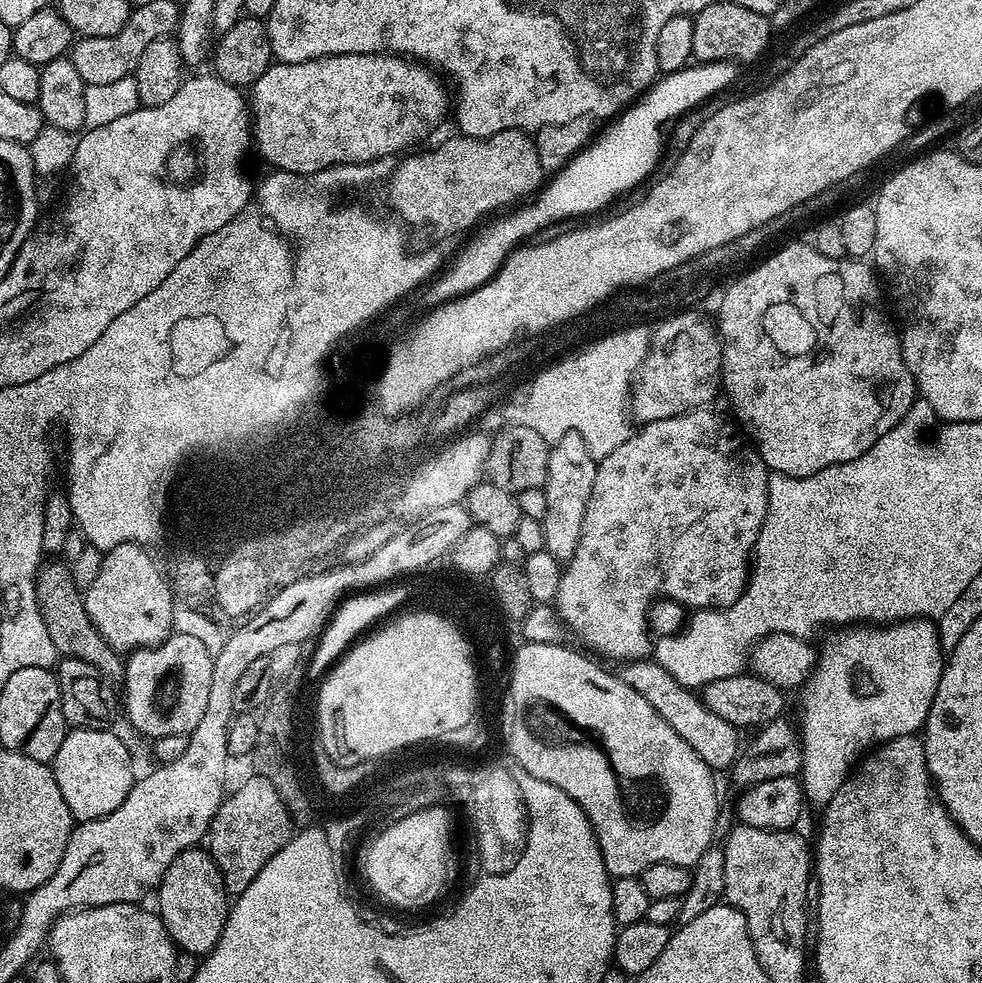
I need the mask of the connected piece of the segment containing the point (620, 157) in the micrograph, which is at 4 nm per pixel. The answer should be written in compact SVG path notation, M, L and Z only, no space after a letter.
M724 61L690 64L687 68L680 68L659 77L643 96L615 117L605 131L603 129L588 147L583 148L561 172L555 173L539 189L535 199L528 202L533 204L525 203L520 206L525 208L517 207L512 210L517 212L509 211L504 214L509 216L501 215L496 218L501 220L493 219L489 228L481 227L481 232L461 250L460 257L449 266L448 273L445 276L437 275L427 285L429 305L435 306L445 300L454 300L457 296L465 296L466 293L483 286L504 265L504 259L532 238L527 236L534 235L539 228L544 228L555 220L564 220L567 216L596 212L615 196L628 191L644 178L646 180L659 164L663 151L663 130L686 112L719 95L720 91L739 78L740 72L741 67L735 61Z

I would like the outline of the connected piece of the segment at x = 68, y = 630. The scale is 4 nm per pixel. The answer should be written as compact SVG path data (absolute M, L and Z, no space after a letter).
M44 562L36 570L36 604L46 622L46 634L50 634L50 642L54 642L61 657L90 662L90 666L94 666L94 670L98 670L112 688L121 689L124 685L125 657L112 648L102 634L98 634L94 622L90 622L90 614L86 614L81 589L72 581L69 565L59 563Z

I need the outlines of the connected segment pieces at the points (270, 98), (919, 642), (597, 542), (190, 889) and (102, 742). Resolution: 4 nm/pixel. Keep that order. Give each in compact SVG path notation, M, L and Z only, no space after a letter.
M347 52L346 54L342 54L341 56L323 56L322 58L318 58L317 60L307 60L306 62L294 62L293 64L281 64L279 62L273 62L272 65L268 67L266 70L266 74L262 74L262 78L258 78L255 84L251 85L250 88L250 119L252 121L252 130L254 133L254 148L255 151L260 151L262 155L265 156L268 160L273 160L275 167L279 169L281 172L294 172L297 174L311 174L313 172L321 172L323 168L332 168L336 164L370 164L374 160L382 160L385 158L392 158L392 155L395 152L403 153L405 150L403 148L408 148L411 144L416 144L420 139L423 138L424 135L427 134L431 128L436 128L440 124L440 119L443 118L444 115L449 115L450 112L450 92L449 92L449 100L448 100L448 92L444 89L445 81L441 79L439 75L429 65L423 62L417 62L407 56L398 56L395 54L377 54L375 52L371 52L370 54L350 54Z
M928 618L898 620L883 626L840 626L829 632L832 633L825 638L824 645L819 645L815 668L798 692L798 735L803 752L798 776L802 781L805 801L819 806L831 804L834 794L848 779L854 765L873 747L872 740L887 742L899 736L911 736L923 729L946 663L946 652L940 646L937 625Z
M712 410L684 412L674 418L662 418L649 424L640 424L632 435L626 438L626 442L618 446L618 450L599 457L593 486L585 503L581 534L572 556L563 565L558 582L558 594L554 601L555 610L560 615L565 629L571 635L573 632L585 644L585 649L593 648L588 649L593 653L601 652L602 655L616 660L615 662L645 659L654 648L653 641L648 641L648 608L657 598L676 600L688 610L719 610L731 606L744 592L756 539L760 536L760 527L766 518L770 473L761 462L755 447L735 427L732 429L718 413L708 411Z
M203 847L187 848L160 879L158 915L181 953L203 958L214 950L228 921L230 893L222 882L222 873Z
M72 728L58 746L58 754L51 762L51 770L77 821L97 820L122 806L134 783L132 756L128 748L115 736L115 731L99 728Z

